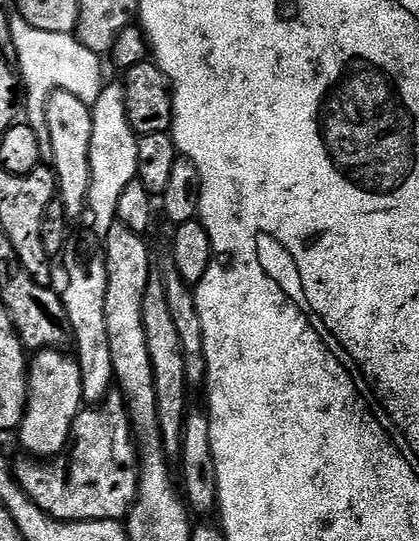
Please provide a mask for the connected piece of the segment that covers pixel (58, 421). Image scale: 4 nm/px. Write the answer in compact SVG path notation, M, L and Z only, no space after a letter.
M43 348L32 353L27 364L27 395L25 416L16 429L28 455L33 458L52 458L69 444L71 426L83 407L81 375L76 359L55 348Z

